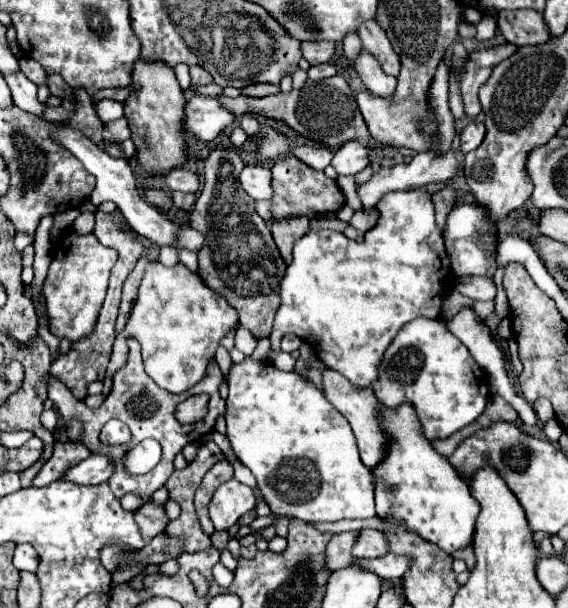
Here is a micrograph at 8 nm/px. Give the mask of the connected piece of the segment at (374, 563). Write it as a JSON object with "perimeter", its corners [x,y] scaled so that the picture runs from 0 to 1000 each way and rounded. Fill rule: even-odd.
{"perimeter":[[[678,911],[671,918],[660,921],[646,921],[646,918],[625,918],[621,928],[636,938],[657,941],[674,954],[695,957],[702,964],[702,951],[710,947],[710,938],[717,938],[717,918],[695,918],[692,911]]]}

